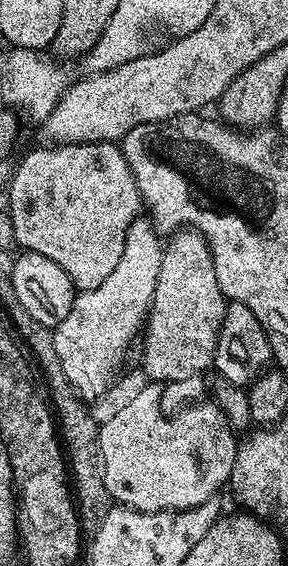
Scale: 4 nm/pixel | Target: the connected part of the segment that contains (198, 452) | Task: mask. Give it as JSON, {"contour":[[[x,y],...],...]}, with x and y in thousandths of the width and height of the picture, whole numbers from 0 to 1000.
{"contour":[[[517,673],[434,717],[417,717],[347,753],[347,802],[361,807],[368,862],[378,882],[458,901],[656,901],[795,857],[819,792],[823,765],[771,721],[740,707],[653,717],[615,739],[580,739],[556,719],[559,677]]]}

